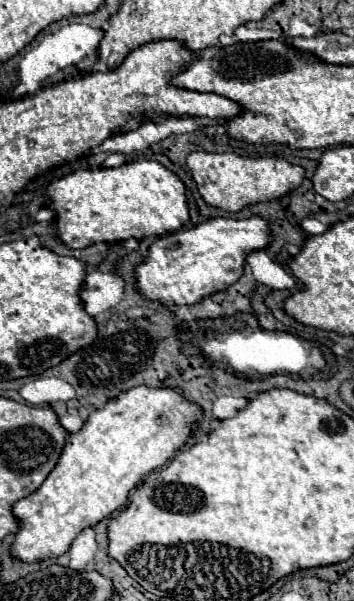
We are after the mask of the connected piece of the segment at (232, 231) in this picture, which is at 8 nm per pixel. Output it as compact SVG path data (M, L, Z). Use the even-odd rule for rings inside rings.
M260 215L250 219L214 217L192 229L164 235L148 249L148 259L136 267L138 291L164 305L192 305L238 281L244 273L248 253L264 249L270 237L270 223Z

